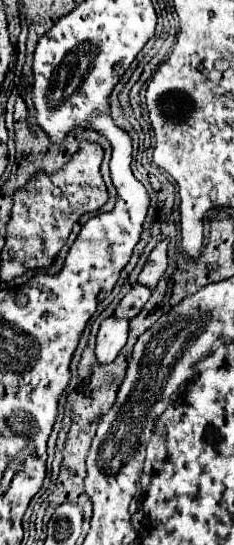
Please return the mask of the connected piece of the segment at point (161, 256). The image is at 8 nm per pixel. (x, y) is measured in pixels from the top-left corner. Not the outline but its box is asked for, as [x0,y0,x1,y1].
[139,238,169,290]

